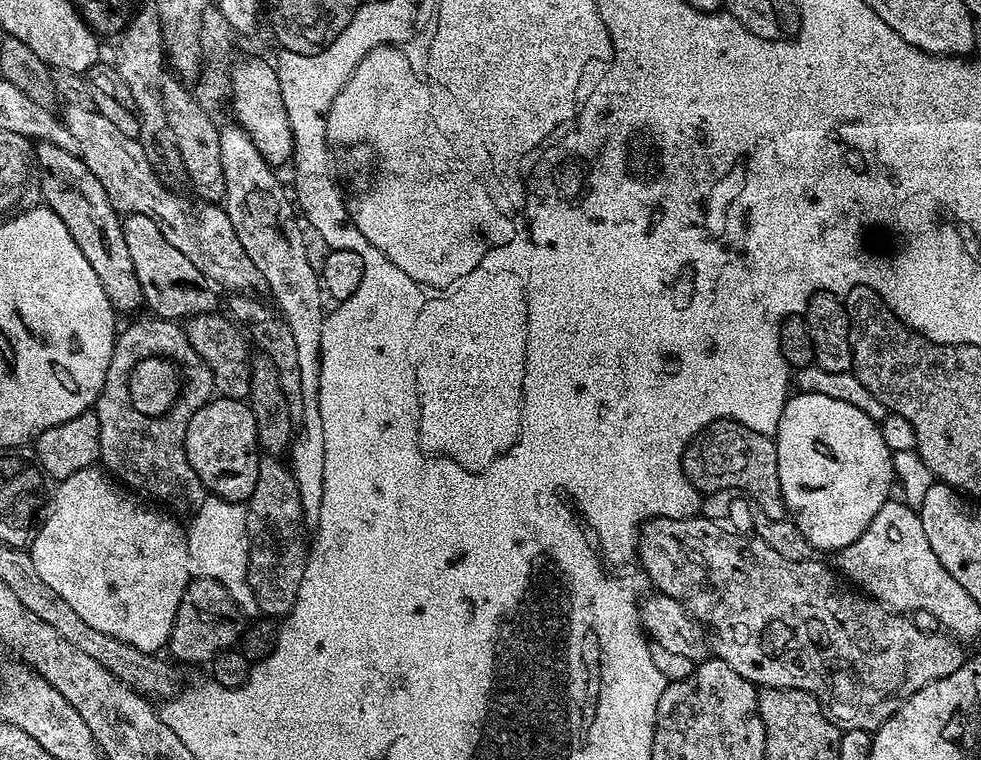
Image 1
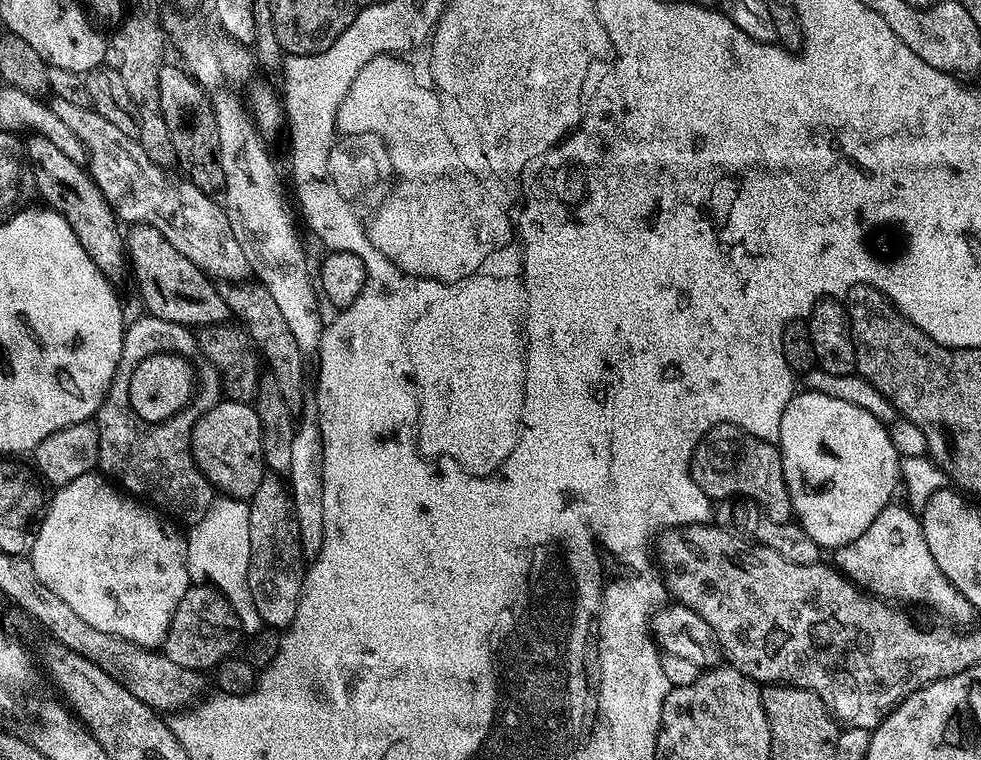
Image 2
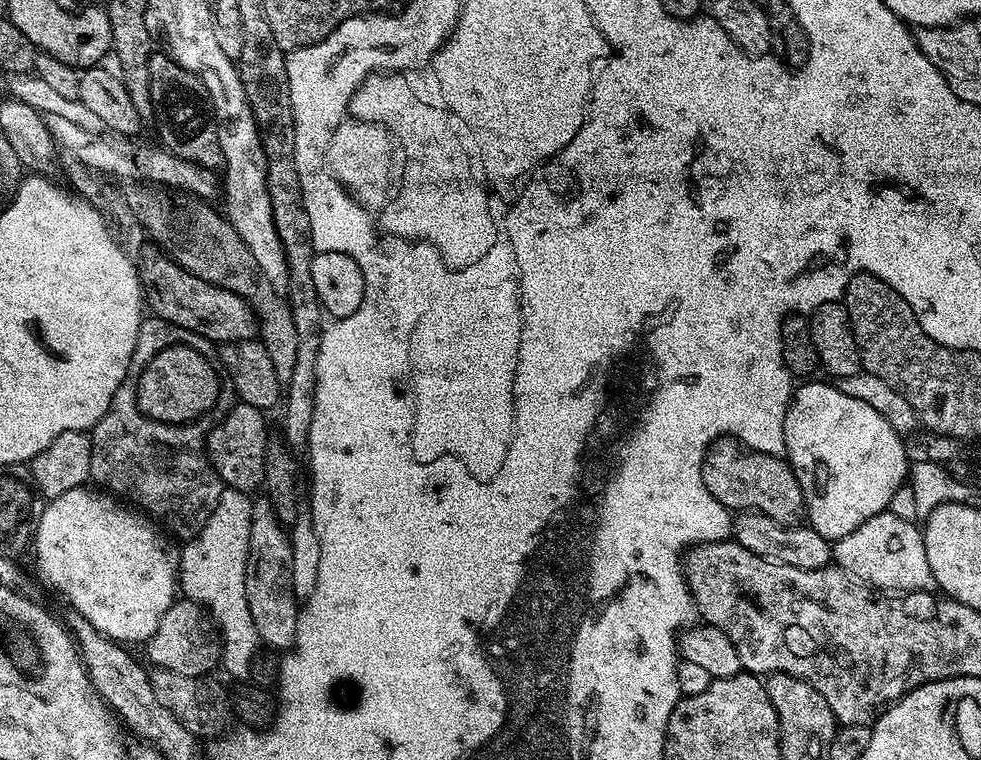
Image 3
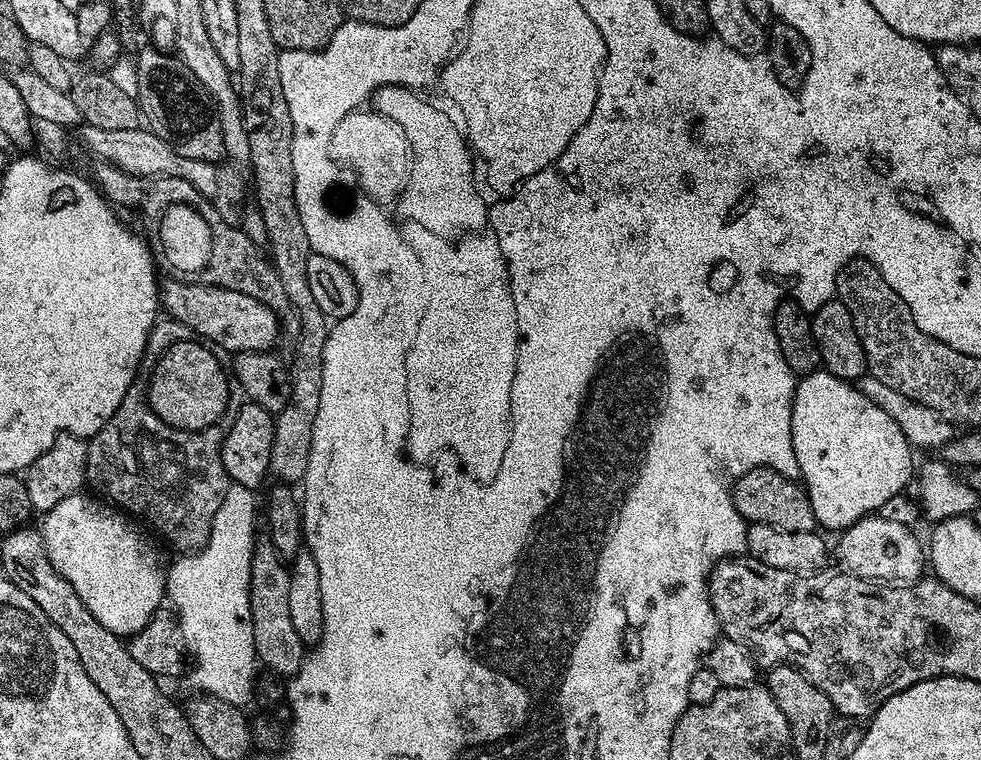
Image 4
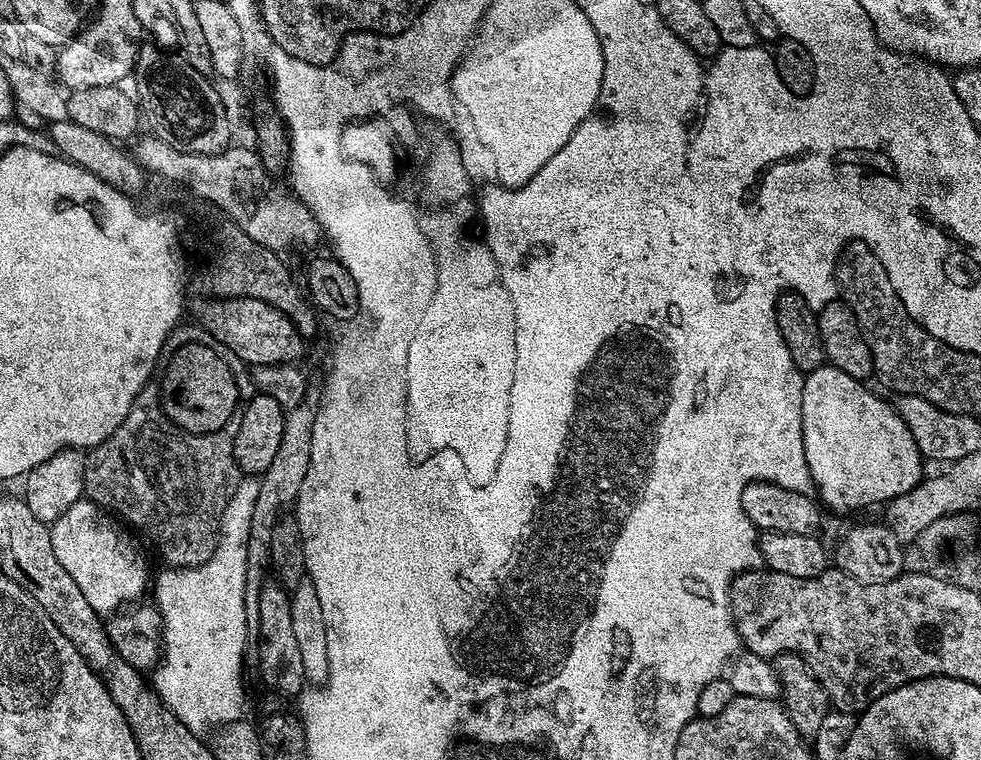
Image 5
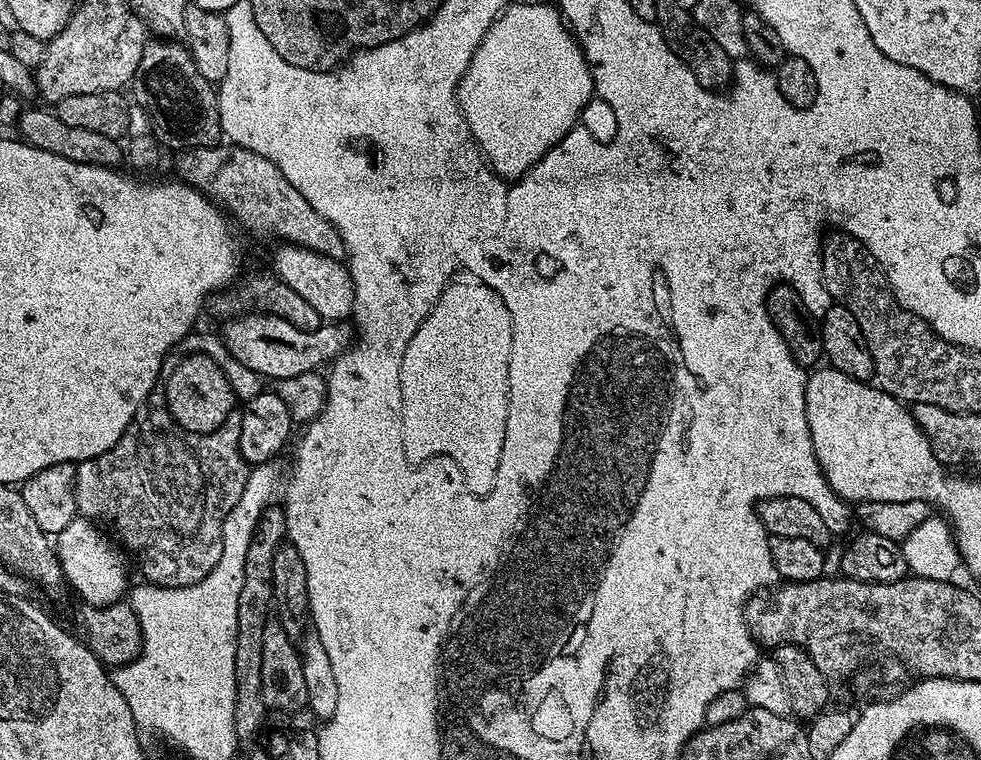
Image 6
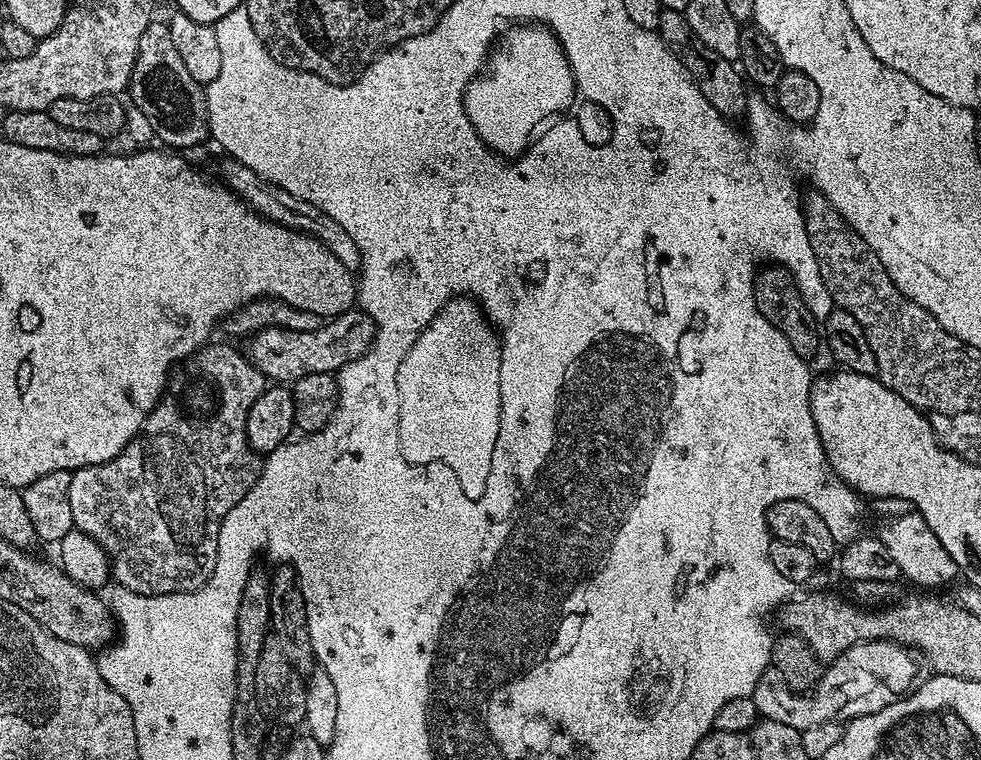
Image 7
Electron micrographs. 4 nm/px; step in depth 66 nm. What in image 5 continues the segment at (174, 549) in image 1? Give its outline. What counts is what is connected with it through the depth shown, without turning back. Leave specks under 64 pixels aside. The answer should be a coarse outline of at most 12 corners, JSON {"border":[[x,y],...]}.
{"border":[[87,498],[50,525],[58,562],[111,614],[148,588],[148,564]]}

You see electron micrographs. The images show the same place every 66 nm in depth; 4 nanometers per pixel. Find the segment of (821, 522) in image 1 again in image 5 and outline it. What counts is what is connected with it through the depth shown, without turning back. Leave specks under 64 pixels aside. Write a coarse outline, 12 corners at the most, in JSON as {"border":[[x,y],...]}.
{"border":[[831,366],[802,386],[825,509],[914,490],[924,460],[889,401]]}

